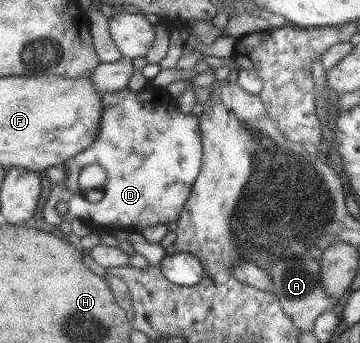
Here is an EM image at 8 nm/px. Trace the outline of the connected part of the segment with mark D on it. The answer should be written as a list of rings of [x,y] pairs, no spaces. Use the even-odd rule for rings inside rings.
[[[150,82],[138,92],[124,88],[103,93],[101,96],[102,107],[100,107],[100,121],[98,121],[98,135],[86,149],[60,164],[64,170],[64,183],[62,186],[54,185],[43,205],[40,217],[44,219],[45,227],[60,225],[61,221],[71,223],[72,219],[78,218],[91,230],[121,228],[140,231],[151,225],[176,221],[184,202],[190,196],[192,184],[201,166],[203,146],[197,116],[191,113],[188,115],[180,113],[175,103],[176,99],[170,96],[165,88],[154,86]],[[90,164],[100,165],[107,175],[106,183],[102,188],[103,196],[99,201],[94,202],[85,199],[84,193],[78,189],[78,182],[76,182],[80,169]],[[57,201],[66,202],[68,208],[64,214],[56,212]]]

